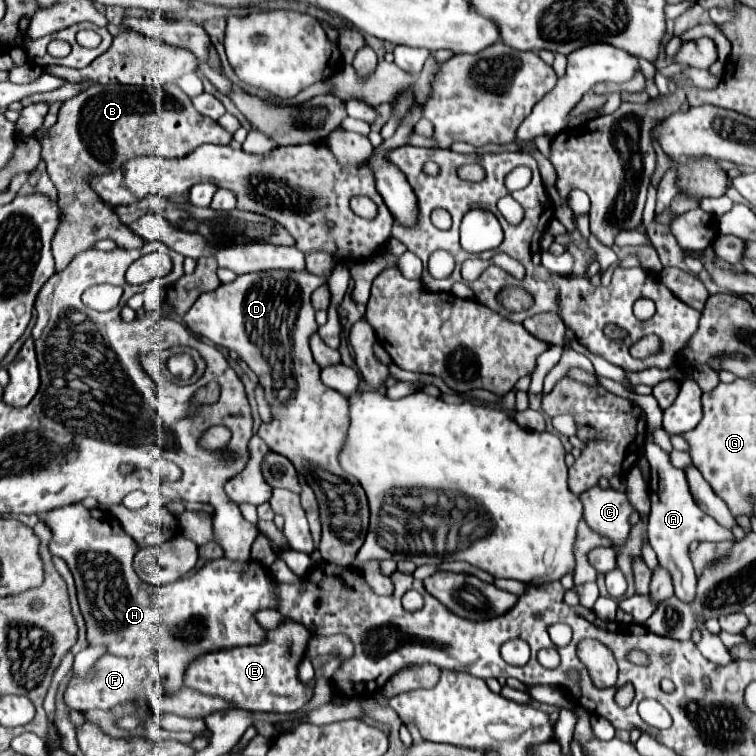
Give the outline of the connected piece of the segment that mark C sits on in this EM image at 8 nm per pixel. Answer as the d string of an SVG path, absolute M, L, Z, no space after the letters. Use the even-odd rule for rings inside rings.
M594 485L580 495L580 501L584 505L584 521L590 529L608 537L612 545L620 549L630 537L630 515L634 513L626 493Z

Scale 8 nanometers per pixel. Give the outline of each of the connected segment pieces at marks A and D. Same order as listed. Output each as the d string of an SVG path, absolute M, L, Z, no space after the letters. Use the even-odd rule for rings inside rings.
M656 443L644 447L646 459L652 469L650 479L650 501L652 511L648 519L648 541L658 555L658 563L672 573L676 597L684 603L692 603L696 597L696 575L692 563L688 559L688 545L692 541L734 541L730 529L720 527L712 517L708 517L692 499L688 491L688 483L682 469L670 465L668 453L660 449Z
M306 271L238 275L236 281L202 293L182 319L184 325L196 335L236 351L258 375L274 413L274 421L262 423L258 435L272 451L290 459L298 473L302 473L308 485L314 489L322 519L322 541L318 547L322 559L348 567L366 539L370 509L364 489L352 475L342 471L338 461L350 425L348 401L338 391L322 385L320 367L310 351L310 337L318 329L310 295L318 287L320 277L312 277L312 273ZM276 365L280 365L282 371L276 373ZM288 375L290 397L286 401L278 401L278 389L280 385L286 385Z

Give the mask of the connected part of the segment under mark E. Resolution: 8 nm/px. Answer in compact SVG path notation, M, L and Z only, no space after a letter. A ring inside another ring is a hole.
M286 621L278 629L268 631L268 641L264 645L224 649L224 653L212 653L212 657L194 661L184 675L184 685L200 693L219 696L236 709L278 713L298 711L314 697L314 691L296 677L308 639L310 631L302 623Z

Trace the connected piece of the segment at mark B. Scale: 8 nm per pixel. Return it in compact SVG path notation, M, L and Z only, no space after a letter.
M94 85L64 101L58 121L40 131L42 137L38 141L42 145L42 159L58 189L60 227L52 239L56 271L64 269L76 253L92 247L100 239L112 239L122 249L140 249L144 239L120 221L118 213L94 193L90 181L120 169L134 157L172 157L172 91L152 87L150 95L150 87Z

